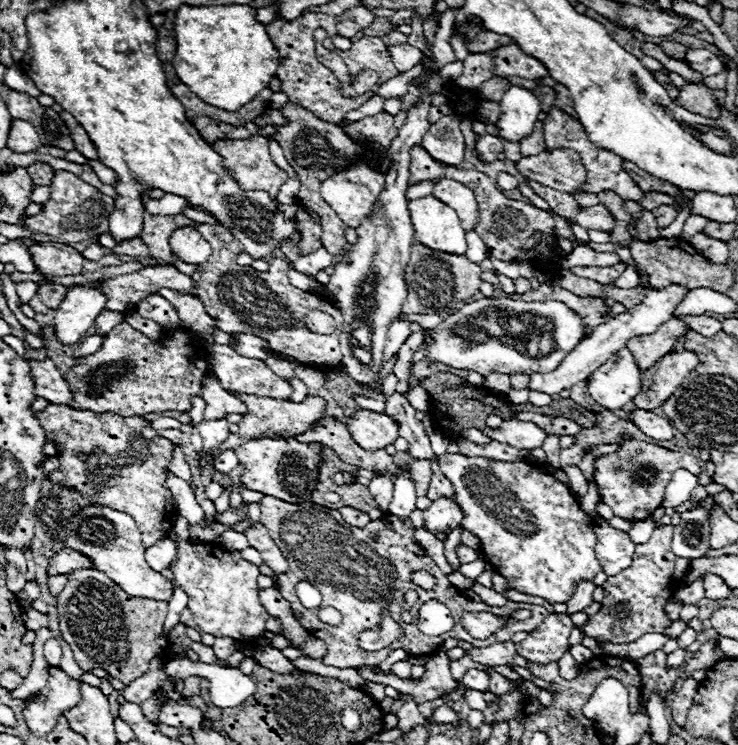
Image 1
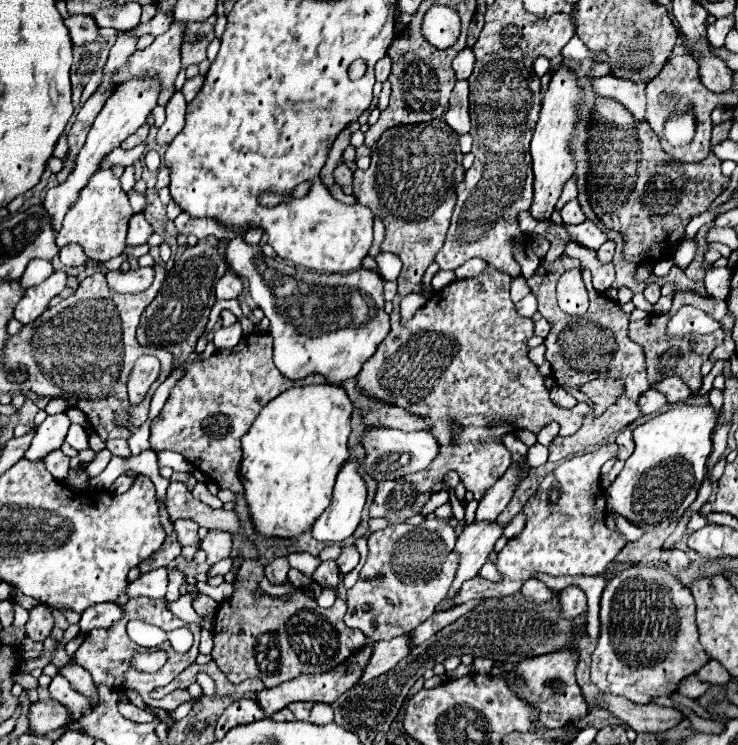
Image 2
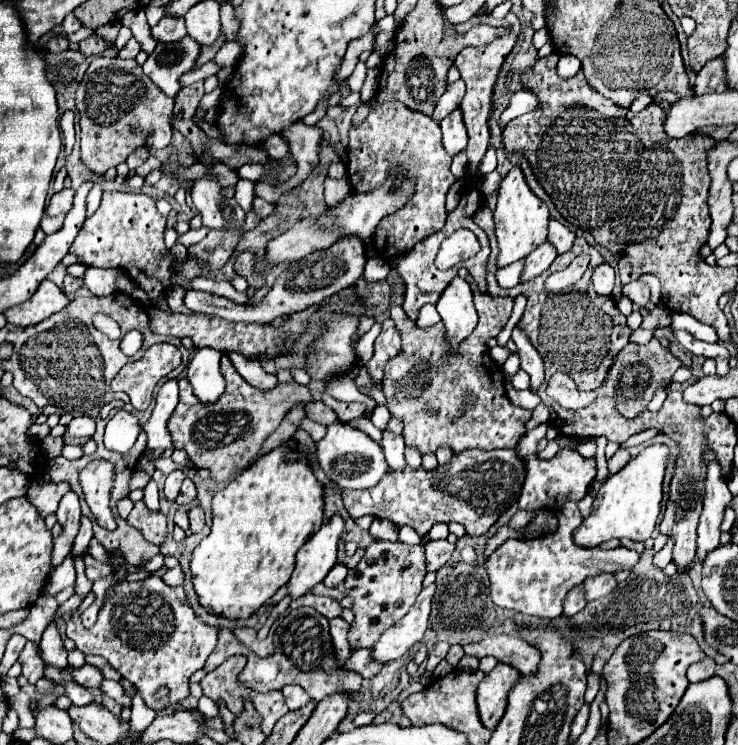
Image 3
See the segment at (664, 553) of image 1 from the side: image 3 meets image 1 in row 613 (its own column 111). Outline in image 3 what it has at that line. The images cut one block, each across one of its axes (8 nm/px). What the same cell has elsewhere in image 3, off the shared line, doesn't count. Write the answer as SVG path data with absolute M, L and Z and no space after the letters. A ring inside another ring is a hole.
M150 576L144 580L120 584L114 596L102 606L98 620L92 628L84 628L80 622L80 616L74 612L72 620L66 622L66 636L76 642L76 648L80 652L98 654L106 658L112 664L112 668L116 668L122 674L122 678L130 680L138 688L146 706L155 712L160 712L164 707L178 704L190 696L188 678L192 672L204 666L208 654L214 650L216 640L218 640L218 628L200 620L200 616L194 612L192 604L188 602L184 588L172 588L160 576ZM158 686L170 688L170 696L166 700L154 700L154 690Z

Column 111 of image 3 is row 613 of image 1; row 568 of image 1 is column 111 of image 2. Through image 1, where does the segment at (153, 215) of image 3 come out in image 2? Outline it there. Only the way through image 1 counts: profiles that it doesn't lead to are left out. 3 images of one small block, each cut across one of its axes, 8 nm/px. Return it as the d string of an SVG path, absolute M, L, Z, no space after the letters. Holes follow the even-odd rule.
M102 168L100 172L96 172L96 176L92 176L92 182L86 184L86 188L78 196L78 202L70 208L56 244L58 248L64 248L66 244L80 244L88 258L106 262L122 254L128 222L132 216L134 210L128 202L126 192L120 188L120 180L108 168Z

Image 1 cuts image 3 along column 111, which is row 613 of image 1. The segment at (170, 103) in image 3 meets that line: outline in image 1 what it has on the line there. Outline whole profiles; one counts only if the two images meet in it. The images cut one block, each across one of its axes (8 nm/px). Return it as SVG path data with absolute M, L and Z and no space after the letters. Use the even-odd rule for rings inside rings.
M74 570L66 588L58 594L60 634L68 642L78 666L86 672L102 668L110 678L126 686L144 676L154 658L174 660L170 640L164 632L168 604L158 600L142 600L128 596L114 580L100 570Z

